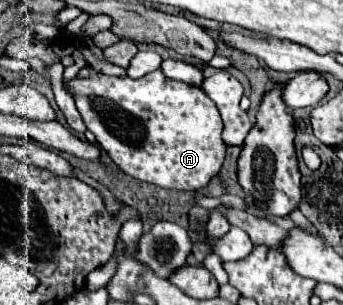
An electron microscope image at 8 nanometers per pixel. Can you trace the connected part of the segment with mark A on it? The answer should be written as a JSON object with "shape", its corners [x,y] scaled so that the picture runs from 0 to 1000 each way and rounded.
{"shape":[[[469,230],[434,236],[405,262],[271,243],[259,256],[213,256],[201,289],[219,308],[219,341],[248,413],[277,439],[294,492],[306,492],[364,570],[469,616],[569,630],[603,610],[638,564],[656,518],[656,466],[644,452],[650,400],[627,334],[609,328],[586,289],[493,262]]]}

